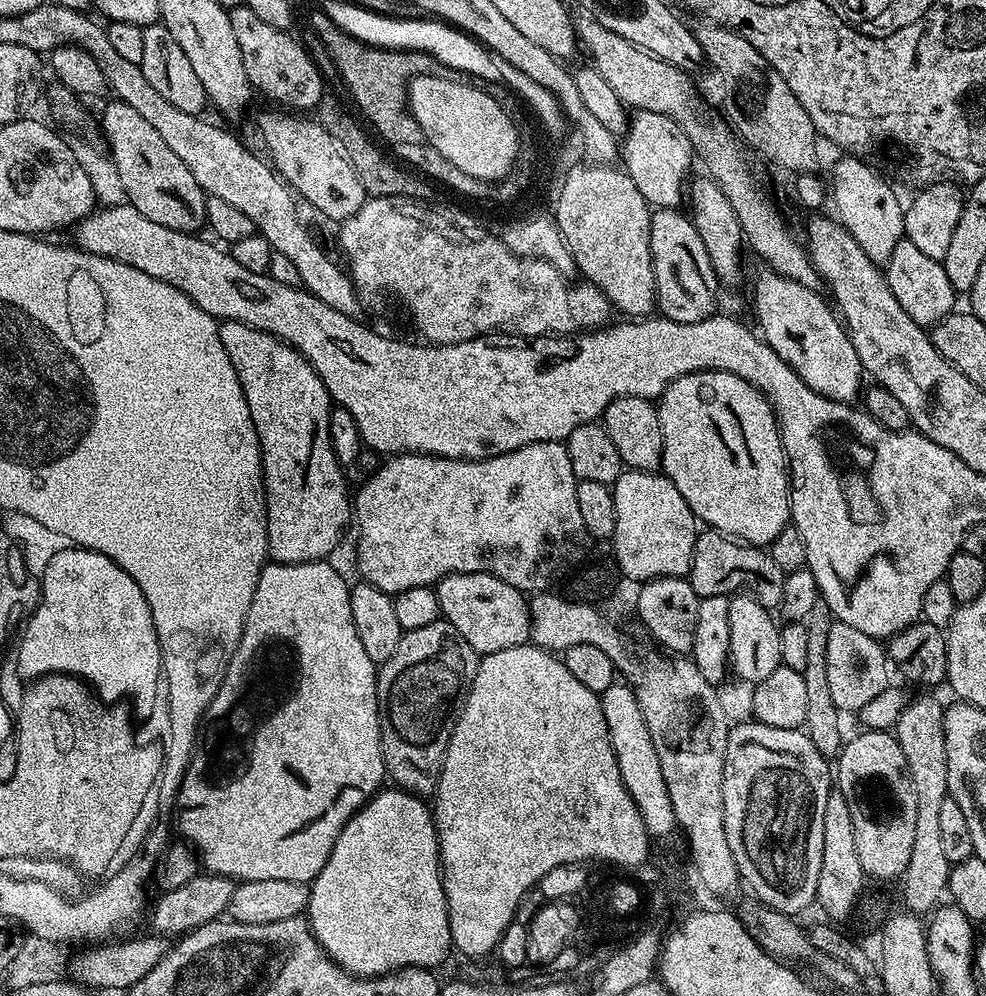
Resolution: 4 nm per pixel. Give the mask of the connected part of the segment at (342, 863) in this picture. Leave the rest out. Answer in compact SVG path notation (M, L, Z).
M395 786L385 787L383 790L372 795L366 804L363 804L347 822L344 829L338 834L334 842L334 850L330 858L326 858L326 866L322 866L316 879L312 881L308 890L308 907L306 919L312 928L312 934L316 941L328 954L328 959L334 961L354 976L384 976L388 972L397 972L400 968L427 968L429 970L439 969L439 964L447 958L448 952L453 951L452 935L448 925L448 903L444 893L444 881L442 879L442 865L440 862L440 843L436 837L436 822L434 812L428 808L423 799L415 792L406 792Z

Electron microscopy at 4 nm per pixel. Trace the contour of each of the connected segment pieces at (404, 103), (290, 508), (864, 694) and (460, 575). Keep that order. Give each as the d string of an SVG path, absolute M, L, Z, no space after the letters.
M316 10L312 16L312 32L320 39L321 46L328 51L349 98L356 103L355 111L372 123L371 131L377 137L380 135L382 139L389 140L389 145L392 146L398 142L425 143L422 130L408 107L408 81L420 75L416 71L420 64L428 68L428 59L420 60L420 52L417 51L376 48L359 41L336 26L321 10Z
M221 320L219 321L219 326L222 346L226 346L226 354L230 354L230 362L238 374L238 382L244 391L246 406L250 406L250 418L254 422L256 433L258 434L258 442L260 443L260 461L264 467L264 504L268 508L269 557L278 564L305 564L311 560L327 561L329 559L328 555L339 546L340 539L344 536L344 527L347 524L349 527L350 521L354 516L354 508L350 503L350 492L348 496L348 484L344 481L345 469L336 460L335 452L331 446L330 426L328 423L334 407L332 398L328 395L322 378L312 369L308 359L297 348L293 348L287 340L280 340L276 336L269 334L269 332L263 332L261 328L251 328L237 320Z
M839 622L830 626L826 638L826 682L830 682L830 695L841 713L856 714L870 698L877 697L890 684L890 664L885 649L876 644L879 644L877 637L862 634L862 630L854 630L854 626Z
M452 572L435 585L441 617L481 657L529 643L532 627L525 593L502 582L493 572Z

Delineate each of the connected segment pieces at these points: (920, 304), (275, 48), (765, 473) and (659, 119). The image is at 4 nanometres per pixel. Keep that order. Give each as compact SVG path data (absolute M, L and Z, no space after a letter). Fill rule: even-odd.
M907 238L900 240L898 246L894 246L894 252L890 254L883 274L888 280L894 298L898 298L902 310L906 310L906 314L910 314L910 318L914 318L916 324L921 326L937 324L957 307L958 294L950 286L950 278L946 278L943 263L929 258Z
M237 6L229 11L230 26L234 29L234 38L242 50L242 66L246 66L246 78L253 89L269 96L276 104L285 104L288 110L312 110L326 95L324 80L316 69L308 52L295 40L291 31L269 26L262 22L254 10Z
M691 372L685 376L679 376L665 388L664 393L658 398L658 411L660 413L660 429L662 430L663 475L670 477L674 486L678 486L678 494L686 498L686 506L696 515L697 521L709 529L715 530L729 538L735 538L745 544L753 546L767 546L772 543L778 534L789 527L790 524L790 477L786 471L784 459L784 447L780 441L780 427L776 424L776 416L768 400L760 393L760 390L750 382L738 378L732 372Z
M636 110L631 113L628 131L622 136L623 171L638 186L638 194L653 209L680 208L686 196L688 167L694 161L692 143L687 134L666 114L654 114L654 110Z

